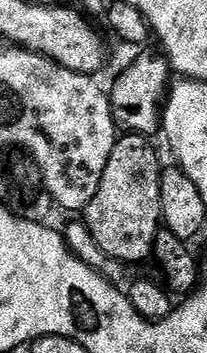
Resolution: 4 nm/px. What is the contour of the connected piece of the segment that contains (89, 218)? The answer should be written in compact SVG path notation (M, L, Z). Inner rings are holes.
M124 132L106 160L106 172L102 172L102 184L94 192L94 200L82 212L82 221L94 236L98 248L115 262L144 262L152 258L152 245L156 233L162 229L160 213L160 175L162 165L149 139L142 134Z

